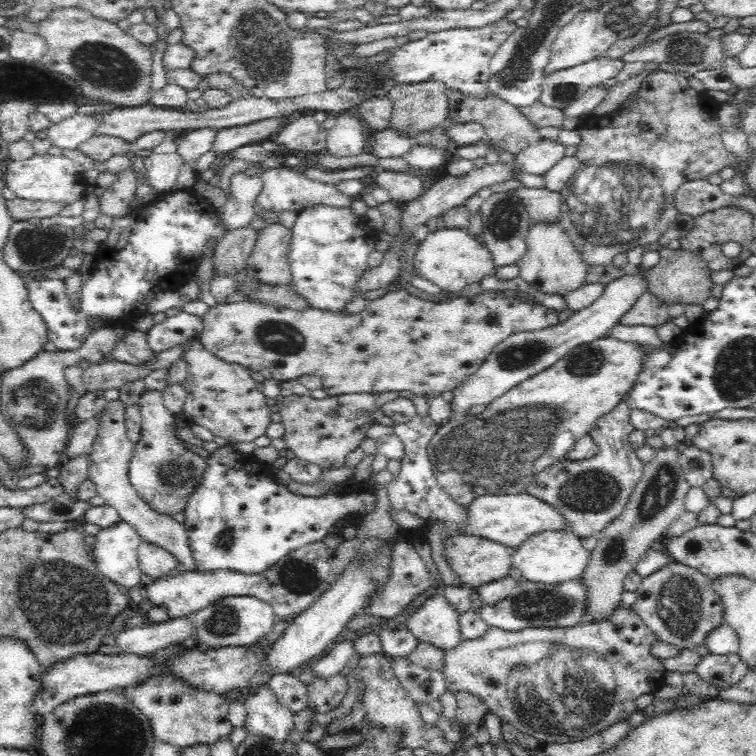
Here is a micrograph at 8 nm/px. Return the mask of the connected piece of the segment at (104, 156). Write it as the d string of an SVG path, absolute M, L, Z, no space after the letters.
M95 135L78 146L80 151L97 163L105 163L113 156L124 156L134 150L131 143L114 136Z

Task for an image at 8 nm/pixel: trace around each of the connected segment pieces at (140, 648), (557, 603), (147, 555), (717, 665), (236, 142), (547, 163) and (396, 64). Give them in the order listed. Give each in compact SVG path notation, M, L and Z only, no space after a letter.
M170 619L159 625L123 629L114 635L114 644L121 654L144 656L170 643L193 644L191 626L182 619Z
M582 578L551 585L522 580L507 598L495 605L485 605L480 616L489 627L510 632L542 627L564 629L592 621L592 616L588 611L588 602L589 586L584 585Z
M143 541L138 549L138 569L145 582L169 577L178 562L166 550Z
M708 653L703 656L695 672L703 681L725 689L738 684L750 670L751 667L744 663L738 653L726 656Z
M288 118L273 119L258 122L251 126L228 128L216 131L214 142L212 142L211 151L220 157L233 150L238 150L241 146L260 143L282 128L288 121Z
M538 140L526 145L515 156L515 164L526 174L544 176L566 156L566 146L559 140Z
M504 16L484 26L428 33L423 39L392 50L394 56L387 60L386 64L391 66L395 80L399 84L437 81L443 83L446 89L475 98L484 98L488 94L490 58L496 54L500 43L503 43L517 28L516 21L510 21Z

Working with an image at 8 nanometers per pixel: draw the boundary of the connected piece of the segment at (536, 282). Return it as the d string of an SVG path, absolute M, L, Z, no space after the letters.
M532 222L525 236L526 250L517 262L519 277L529 282L535 289L548 294L560 294L585 284L586 263L581 259L568 233L558 222Z

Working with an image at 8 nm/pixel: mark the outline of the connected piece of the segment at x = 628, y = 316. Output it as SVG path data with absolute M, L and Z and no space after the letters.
M644 291L618 319L617 324L626 324L626 326L642 324L642 326L659 327L670 320L667 306L668 304L660 300L655 294Z

